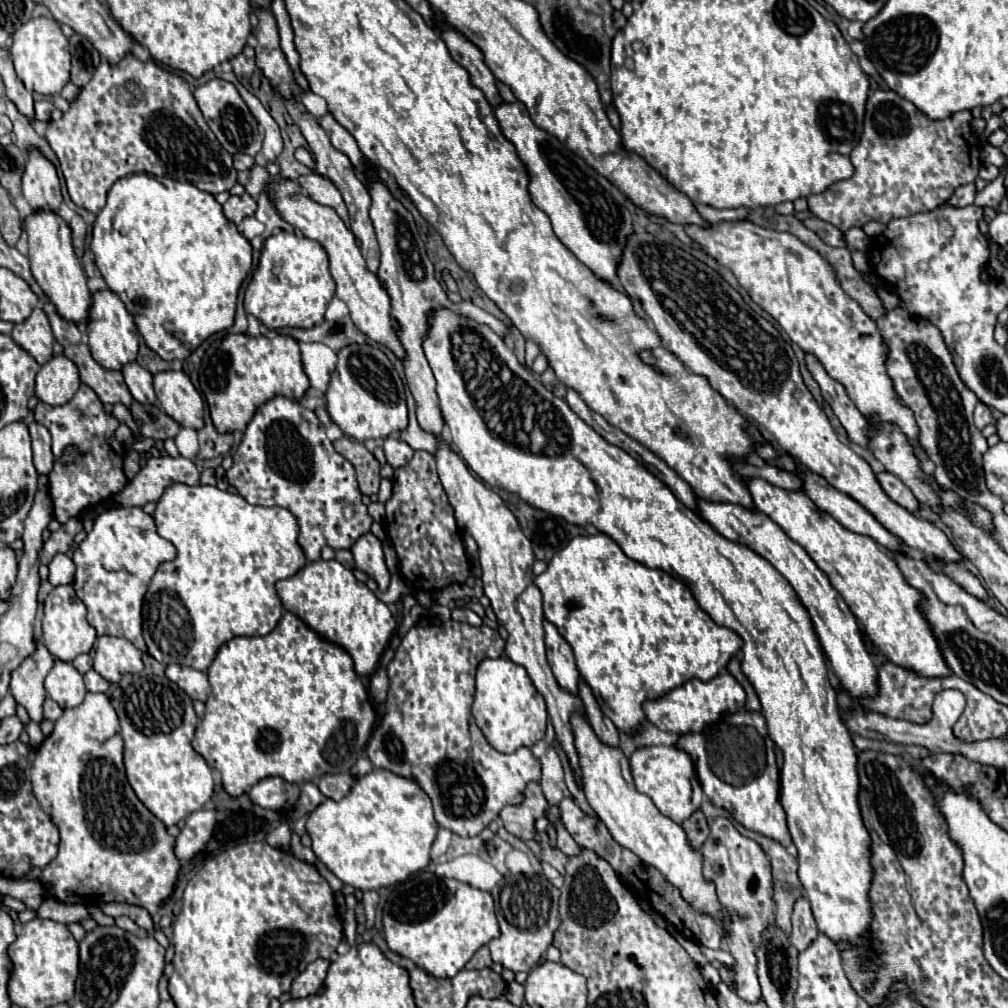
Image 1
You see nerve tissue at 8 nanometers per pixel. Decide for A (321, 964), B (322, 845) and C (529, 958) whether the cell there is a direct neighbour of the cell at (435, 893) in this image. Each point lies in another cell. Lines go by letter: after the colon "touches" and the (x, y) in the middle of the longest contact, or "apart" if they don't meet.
A: apart
B: touches (405, 879)
C: touches (496, 918)

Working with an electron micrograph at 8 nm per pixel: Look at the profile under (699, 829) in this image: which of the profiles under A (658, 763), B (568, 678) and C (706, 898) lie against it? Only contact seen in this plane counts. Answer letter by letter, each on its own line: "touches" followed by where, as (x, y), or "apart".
A: touches (690, 815)
B: apart
C: touches (687, 839)

